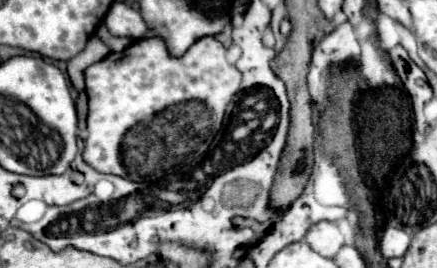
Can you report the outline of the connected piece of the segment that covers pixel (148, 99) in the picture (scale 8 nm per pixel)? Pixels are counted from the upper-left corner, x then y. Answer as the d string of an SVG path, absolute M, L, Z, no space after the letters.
M147 37L131 43L121 53L109 53L103 61L85 69L85 91L89 97L87 139L83 159L101 173L119 175L145 183L161 173L169 173L203 157L219 133L225 109L239 91L241 73L227 61L227 49L217 37L197 39L185 55L173 57L161 37Z

